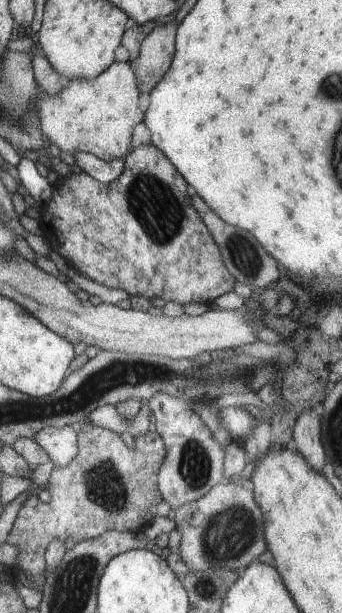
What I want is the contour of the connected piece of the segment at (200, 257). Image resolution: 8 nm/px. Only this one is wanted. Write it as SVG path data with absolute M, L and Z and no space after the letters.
M152 143L142 144L134 149L130 149L124 158L125 166L123 167L123 172L110 183L96 181L86 172L80 172L68 175L62 181L60 180L57 185L53 186L52 197L49 202L41 205L41 216L38 220L39 227L43 232L42 235L47 238L53 251L60 254L76 273L80 273L80 275L90 278L96 281L96 283L106 285L106 287L124 289L129 295L143 295L149 300L152 297L161 297L164 301L176 301L176 303L181 305L190 302L212 303L219 295L232 292L236 282L235 277L228 271L214 236L210 233L208 226L203 222L203 219L198 215L196 208L193 206L190 185L181 176L176 166L165 156L161 149L158 149Z

